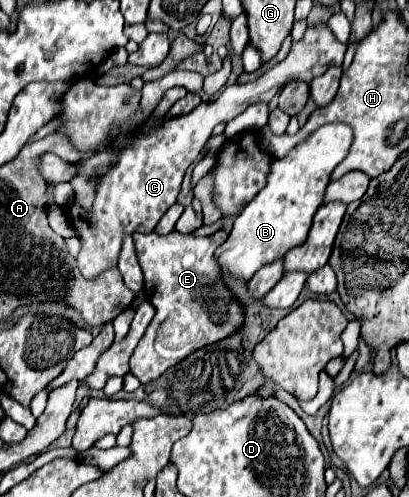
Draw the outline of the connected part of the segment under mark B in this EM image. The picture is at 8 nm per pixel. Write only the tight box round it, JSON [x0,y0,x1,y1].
[214,123,352,281]

